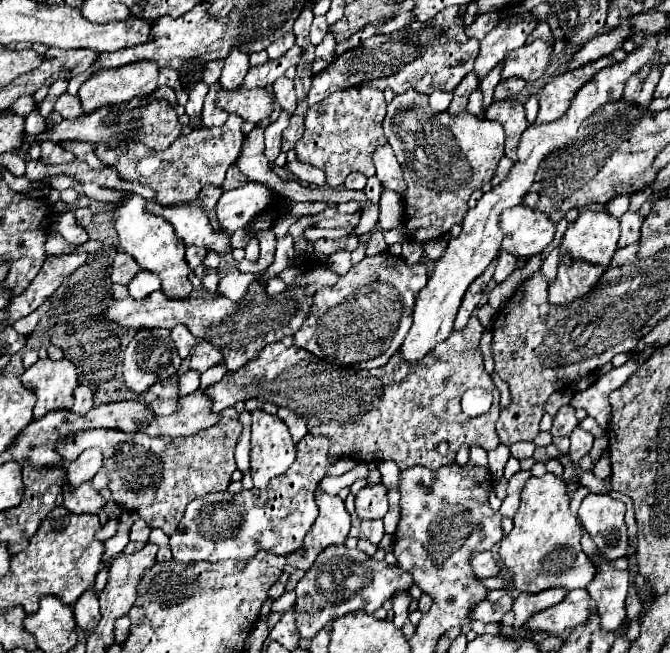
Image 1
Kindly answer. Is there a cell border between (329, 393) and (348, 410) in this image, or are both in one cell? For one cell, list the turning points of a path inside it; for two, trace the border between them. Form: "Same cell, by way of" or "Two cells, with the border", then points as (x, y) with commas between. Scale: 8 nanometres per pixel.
Same cell, by way of (341, 400)

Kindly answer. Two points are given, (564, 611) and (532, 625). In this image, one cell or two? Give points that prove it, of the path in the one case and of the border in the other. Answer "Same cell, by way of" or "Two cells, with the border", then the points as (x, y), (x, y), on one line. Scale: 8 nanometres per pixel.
Same cell, by way of (548, 613)

